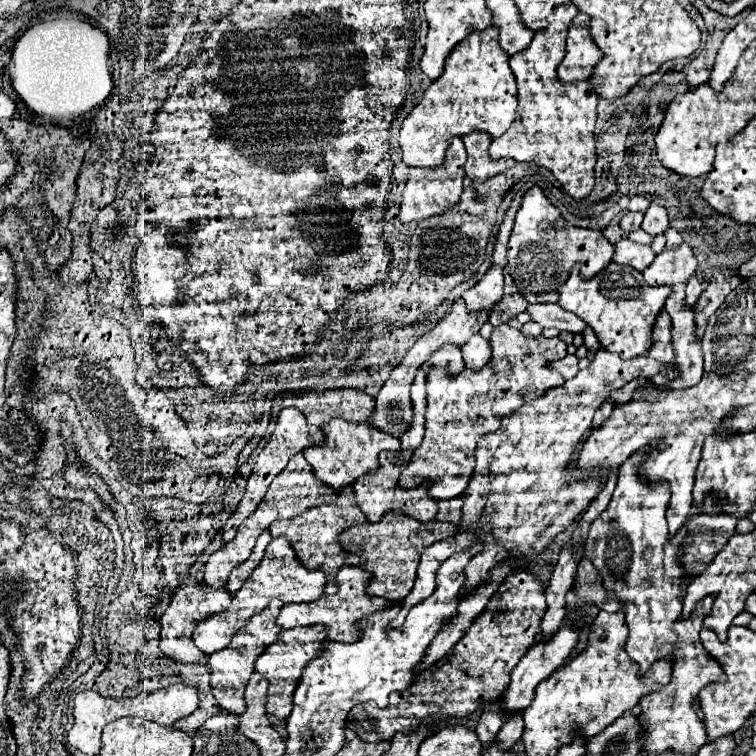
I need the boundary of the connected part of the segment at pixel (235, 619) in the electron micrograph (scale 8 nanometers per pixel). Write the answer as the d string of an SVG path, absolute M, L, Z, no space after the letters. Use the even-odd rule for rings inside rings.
M277 537L277 539L273 539L269 543L261 565L253 571L249 581L245 581L243 589L239 589L235 593L230 608L225 613L219 613L219 615L213 615L213 617L207 617L205 621L201 621L201 625L197 625L197 635L193 637L193 641L203 653L213 655L215 651L225 649L235 632L245 626L249 621L249 617L261 613L269 605L269 601L273 597L277 597L277 599L281 599L285 603L313 603L325 593L323 591L325 585L327 585L325 573L305 569L299 563L291 543L285 537ZM313 593L317 593L317 597L313 597Z

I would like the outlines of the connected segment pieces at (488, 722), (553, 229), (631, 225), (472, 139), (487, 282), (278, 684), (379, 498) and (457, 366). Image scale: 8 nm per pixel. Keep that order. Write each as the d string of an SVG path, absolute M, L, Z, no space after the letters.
M493 701L493 703L485 705L483 715L479 719L479 725L475 729L479 735L479 741L483 745L491 745L497 739L497 733L501 729L503 721L505 721L505 713L501 709L501 701Z
M537 185L523 195L507 245L507 271L513 277L517 291L529 303L557 303L559 291L575 263L581 265L581 277L591 279L595 273L605 269L611 259L613 245L603 237L601 231L569 225Z
M625 213L625 217L621 219L621 229L625 231L625 233L631 233L631 231L635 231L635 229L639 229L641 227L641 221L643 221L643 215L641 213Z
M471 133L463 139L467 149L467 163L465 163L465 175L471 181L487 181L515 165L513 159L505 161L489 161L489 145L491 137L485 137L485 133Z
M491 265L485 277L463 295L463 301L469 313L477 313L491 309L497 301L501 301L501 297L503 297L503 269Z
M323 625L313 627L297 627L297 629L283 629L273 645L257 659L255 671L269 679L269 693L267 693L267 713L277 715L279 719L287 719L293 709L293 693L301 679L301 671L309 661L313 661L321 651L327 639L327 629Z
M411 449L397 453L381 453L381 467L377 473L369 473L369 477L361 477L357 485L353 485L357 505L365 513L371 523L377 523L385 511L389 511L389 491L399 489L399 475L403 467L411 459Z
M441 349L441 353L435 353L435 355L423 365L425 375L429 375L431 369L445 369L449 375L459 375L459 373L465 369L461 351L457 351L457 349Z

